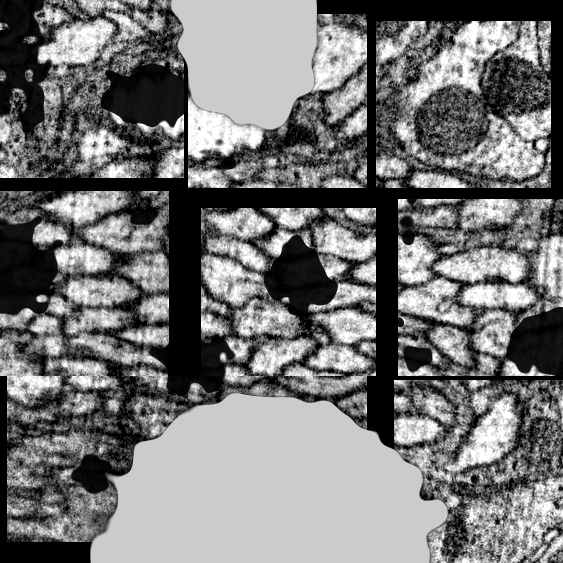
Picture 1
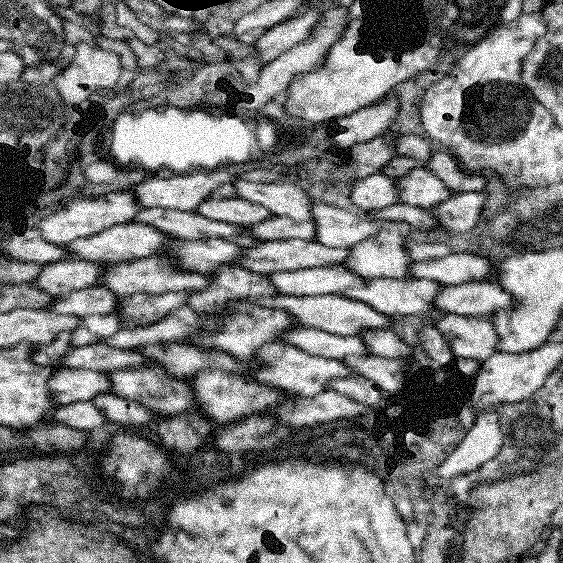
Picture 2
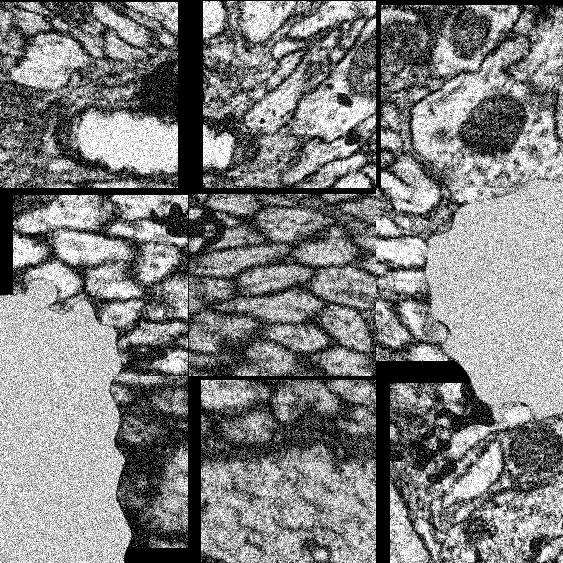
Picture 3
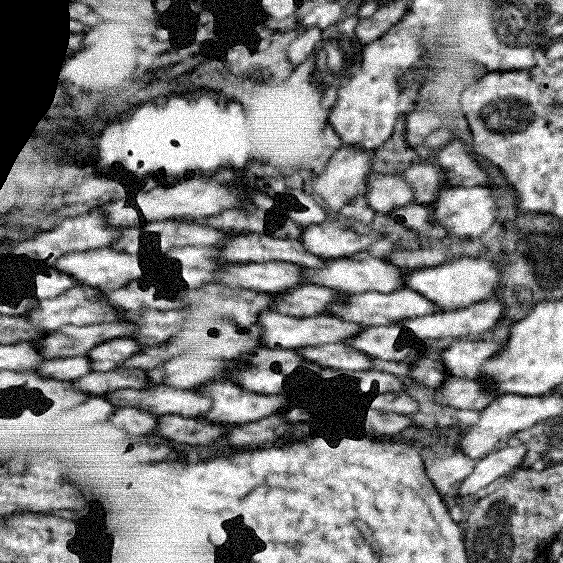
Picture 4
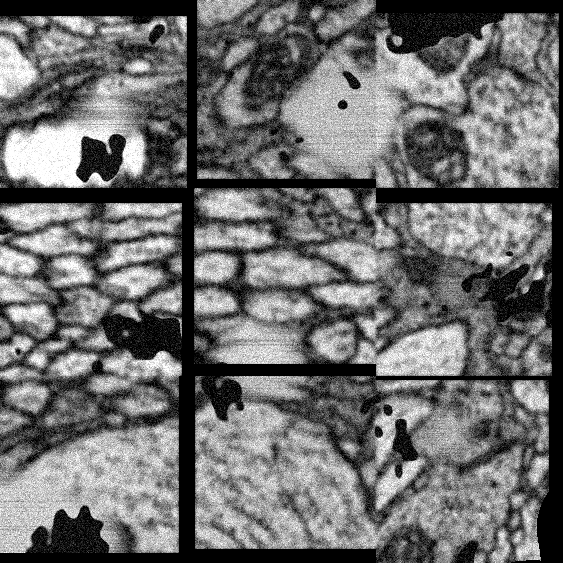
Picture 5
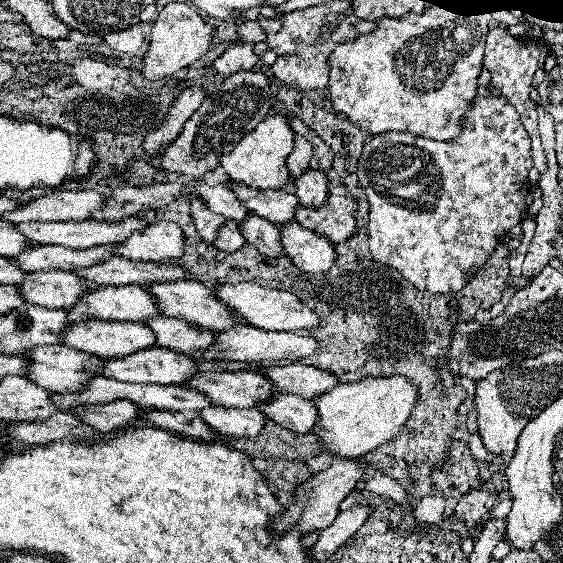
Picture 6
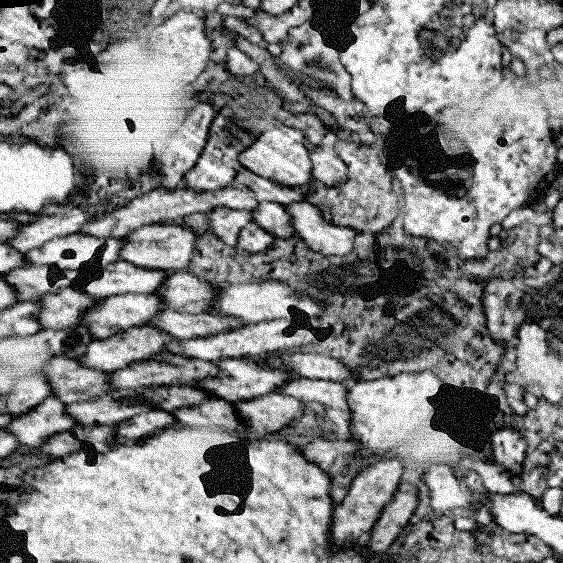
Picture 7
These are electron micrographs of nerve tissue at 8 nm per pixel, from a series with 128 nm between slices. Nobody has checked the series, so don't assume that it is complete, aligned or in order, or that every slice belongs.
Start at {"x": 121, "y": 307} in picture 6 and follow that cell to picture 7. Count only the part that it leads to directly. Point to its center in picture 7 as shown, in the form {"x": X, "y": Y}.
{"x": 109, "y": 316}

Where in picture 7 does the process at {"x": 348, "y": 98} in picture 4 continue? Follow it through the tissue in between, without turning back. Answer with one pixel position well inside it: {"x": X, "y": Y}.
{"x": 280, "y": 155}

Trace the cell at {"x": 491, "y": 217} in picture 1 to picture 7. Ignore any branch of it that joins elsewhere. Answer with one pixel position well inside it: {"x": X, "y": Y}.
{"x": 324, "y": 239}

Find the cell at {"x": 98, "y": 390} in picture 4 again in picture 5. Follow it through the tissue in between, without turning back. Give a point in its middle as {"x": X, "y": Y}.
{"x": 16, "y": 374}

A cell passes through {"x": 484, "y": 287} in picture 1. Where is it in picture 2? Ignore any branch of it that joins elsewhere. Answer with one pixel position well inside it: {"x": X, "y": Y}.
{"x": 474, "y": 299}

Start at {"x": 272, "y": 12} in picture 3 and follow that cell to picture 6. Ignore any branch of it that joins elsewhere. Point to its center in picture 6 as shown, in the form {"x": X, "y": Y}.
{"x": 179, "y": 38}

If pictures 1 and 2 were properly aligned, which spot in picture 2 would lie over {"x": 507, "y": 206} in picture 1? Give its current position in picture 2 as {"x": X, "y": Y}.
{"x": 513, "y": 207}

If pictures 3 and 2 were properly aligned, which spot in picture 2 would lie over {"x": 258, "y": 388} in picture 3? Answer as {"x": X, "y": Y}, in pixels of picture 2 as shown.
{"x": 219, "y": 396}

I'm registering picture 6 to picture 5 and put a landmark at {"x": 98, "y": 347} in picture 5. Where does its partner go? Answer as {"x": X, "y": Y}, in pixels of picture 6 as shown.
{"x": 48, "y": 354}

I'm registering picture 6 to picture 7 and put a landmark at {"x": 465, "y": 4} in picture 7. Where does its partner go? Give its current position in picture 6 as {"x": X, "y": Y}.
{"x": 453, "y": 36}

